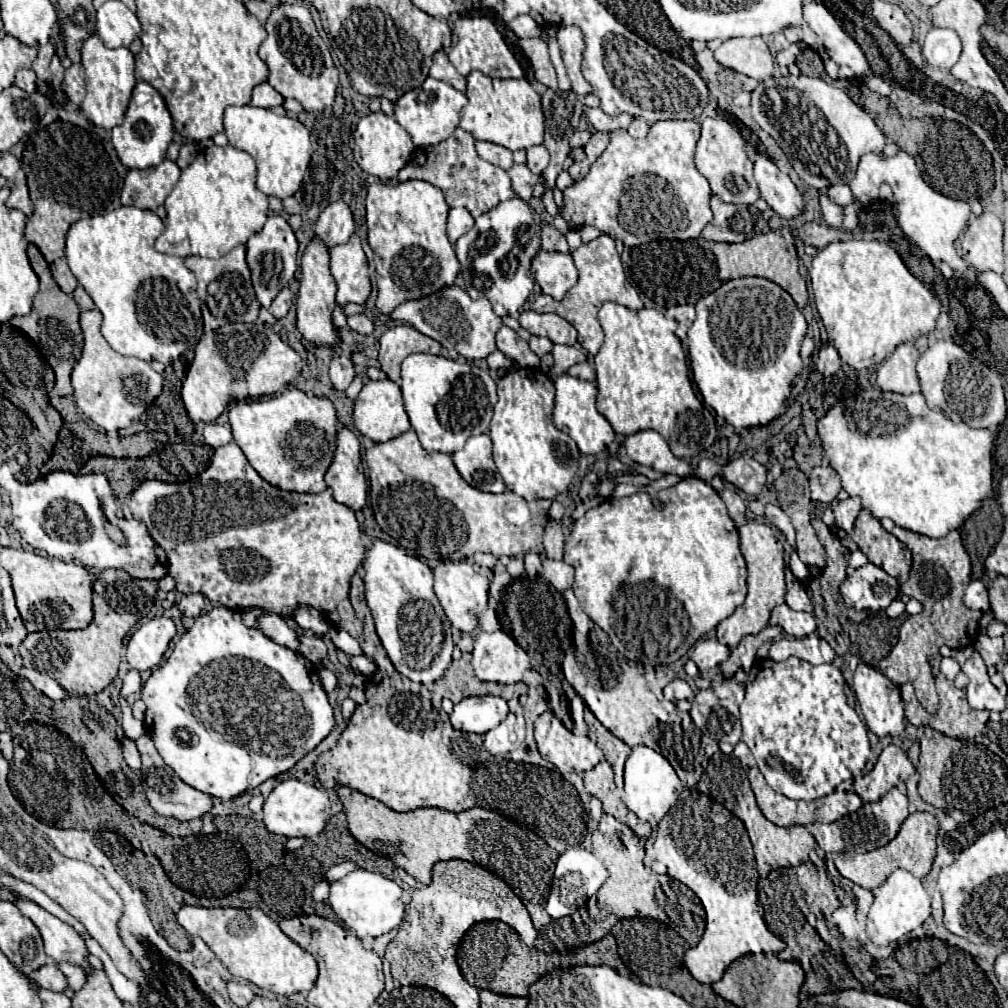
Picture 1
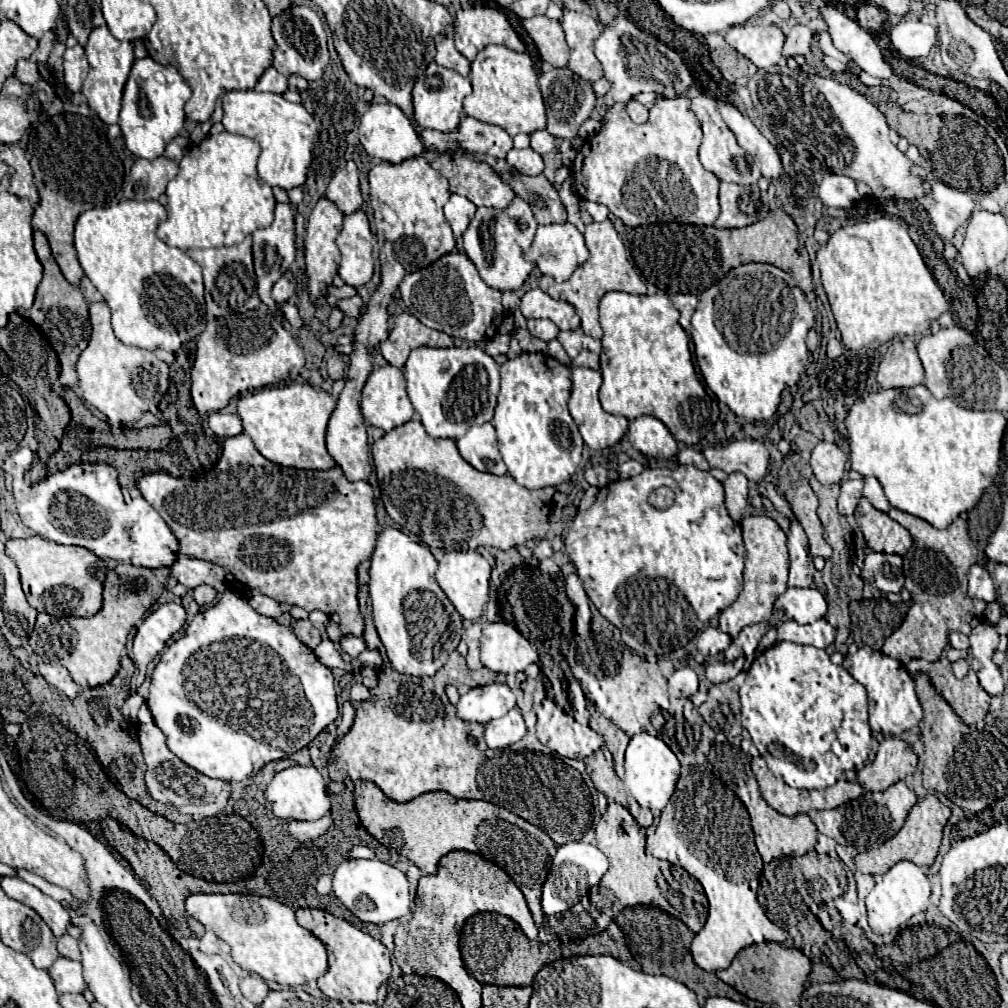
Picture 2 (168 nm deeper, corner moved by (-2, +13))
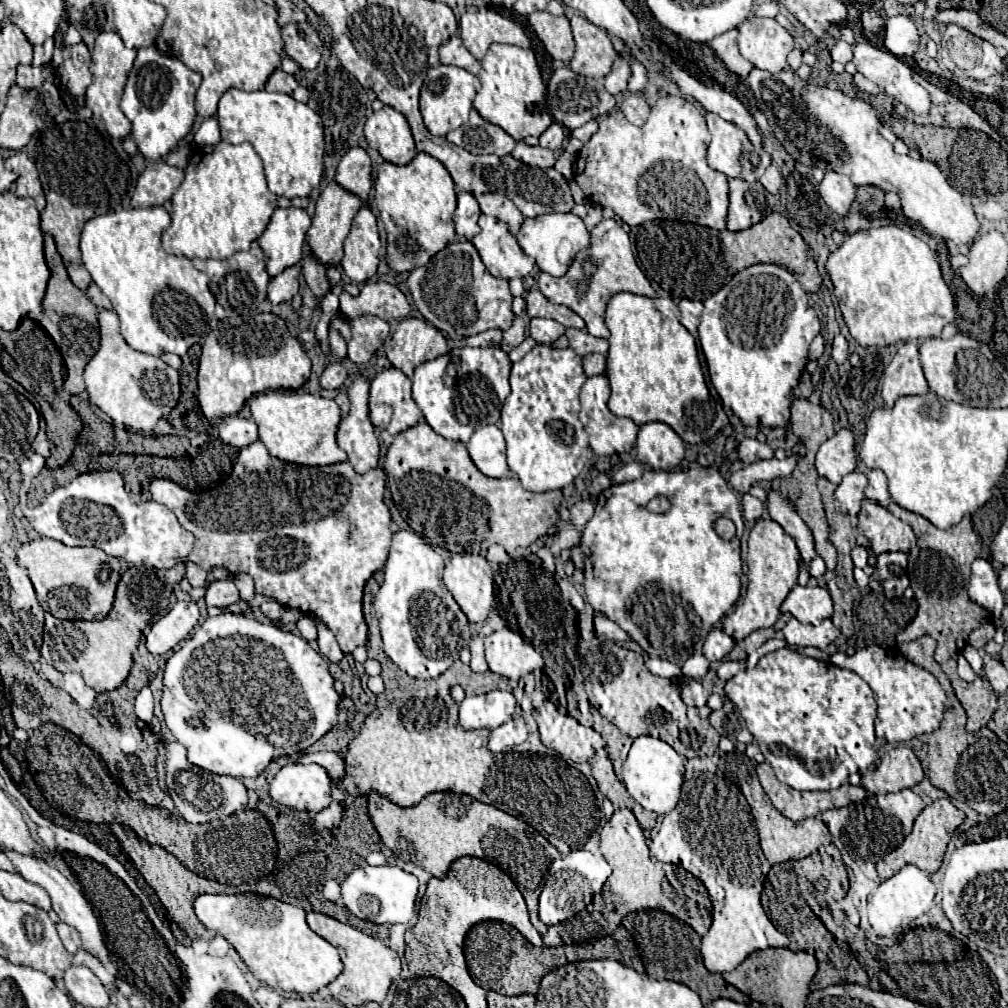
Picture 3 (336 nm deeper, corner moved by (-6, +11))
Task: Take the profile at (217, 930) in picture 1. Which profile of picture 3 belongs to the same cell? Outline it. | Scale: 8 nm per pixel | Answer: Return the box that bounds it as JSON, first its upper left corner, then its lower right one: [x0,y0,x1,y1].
[194,895,342,993]

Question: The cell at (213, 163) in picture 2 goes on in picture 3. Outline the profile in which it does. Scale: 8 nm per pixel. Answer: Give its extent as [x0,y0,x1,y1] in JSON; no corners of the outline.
[162,141,276,259]

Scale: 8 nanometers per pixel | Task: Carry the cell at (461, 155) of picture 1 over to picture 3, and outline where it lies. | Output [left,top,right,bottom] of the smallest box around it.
[476,191,524,233]

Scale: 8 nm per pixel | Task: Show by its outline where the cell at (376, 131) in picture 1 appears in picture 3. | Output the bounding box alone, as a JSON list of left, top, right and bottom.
[364,107,416,165]

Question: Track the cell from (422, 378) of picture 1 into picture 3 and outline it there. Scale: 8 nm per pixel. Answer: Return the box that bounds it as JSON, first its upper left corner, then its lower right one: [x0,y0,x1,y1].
[412,347,512,443]

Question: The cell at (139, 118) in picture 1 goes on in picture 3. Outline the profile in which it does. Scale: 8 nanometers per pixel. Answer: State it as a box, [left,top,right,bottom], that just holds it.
[122,45,202,159]

